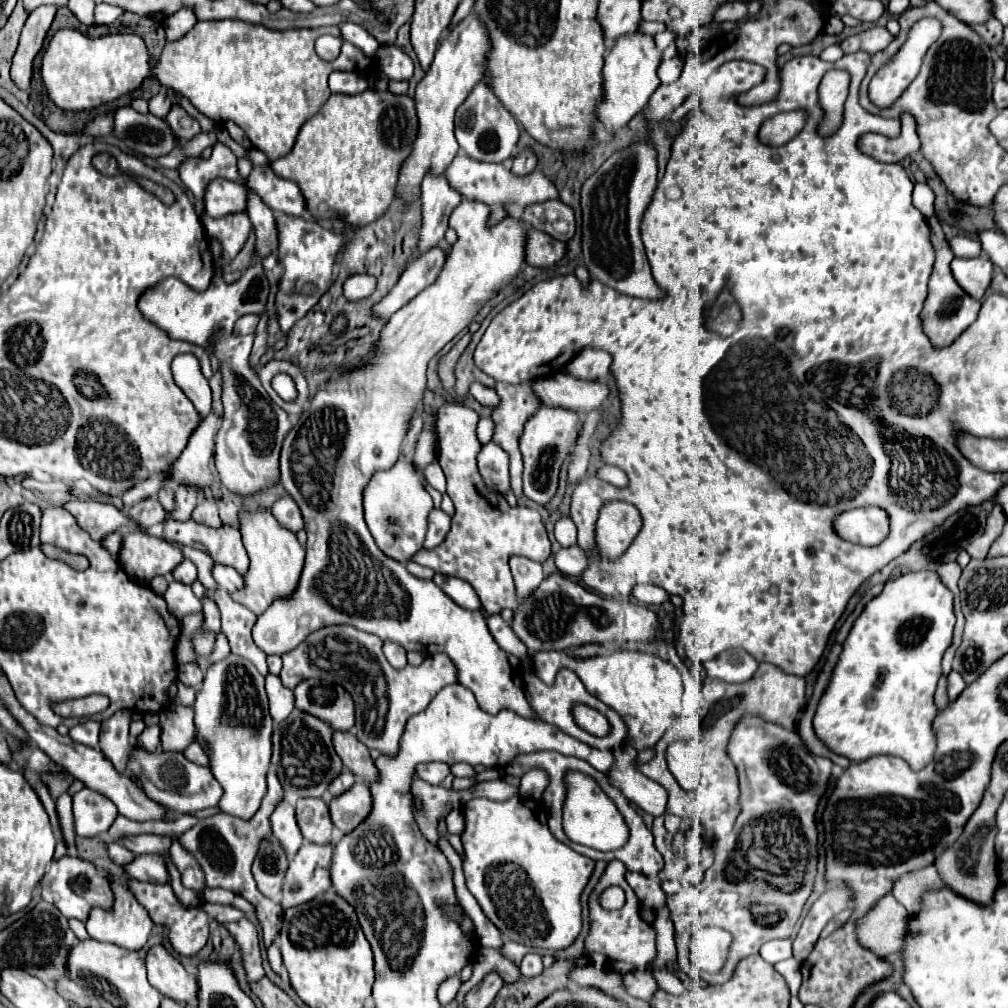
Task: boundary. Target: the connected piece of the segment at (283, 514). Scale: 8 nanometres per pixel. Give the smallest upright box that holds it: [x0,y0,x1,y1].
[272,496,304,532]

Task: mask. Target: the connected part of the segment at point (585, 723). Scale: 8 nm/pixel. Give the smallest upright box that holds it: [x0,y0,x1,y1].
[574,704,610,736]

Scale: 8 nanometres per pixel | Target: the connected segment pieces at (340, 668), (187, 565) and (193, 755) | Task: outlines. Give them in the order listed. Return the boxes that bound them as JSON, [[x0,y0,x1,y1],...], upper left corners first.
[[280,624,456,756],[172,558,196,584],[184,742,208,766]]

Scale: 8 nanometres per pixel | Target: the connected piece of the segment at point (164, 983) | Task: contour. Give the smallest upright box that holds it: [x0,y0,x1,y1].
[146,946,198,1004]

